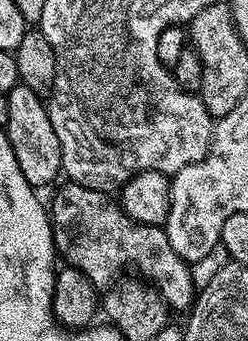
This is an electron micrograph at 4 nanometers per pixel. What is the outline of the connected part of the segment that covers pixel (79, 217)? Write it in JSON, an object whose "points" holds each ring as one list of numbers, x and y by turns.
{"points":[[59,184,53,190,48,206,50,219,56,230,54,248,57,256,61,260,63,257,62,261,67,266,86,275,98,291,110,289,131,265,138,269,136,273,139,278,152,283,171,310,189,310,196,296,190,265,180,255,176,255,165,228,133,221,111,194,83,185,65,184]]}

